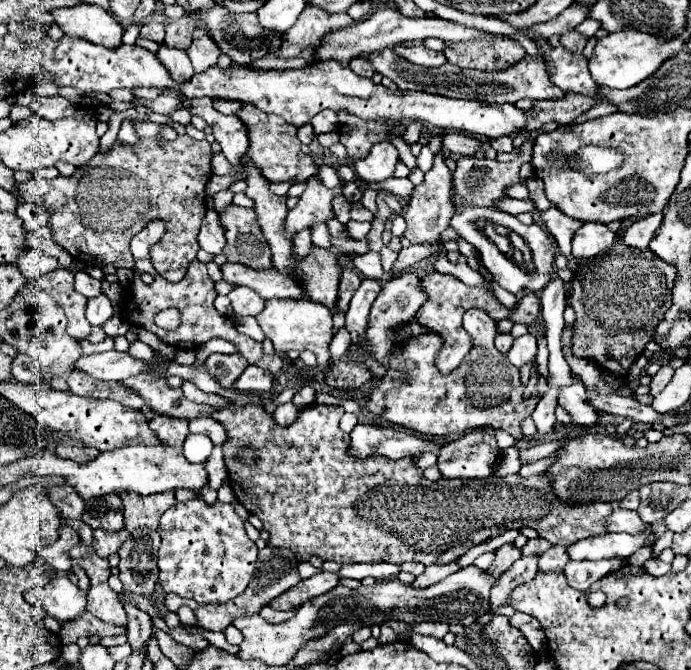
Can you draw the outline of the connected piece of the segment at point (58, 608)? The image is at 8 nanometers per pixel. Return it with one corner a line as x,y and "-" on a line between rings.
57,574
43,586
35,586
25,592
25,600
45,610
45,614
67,622
75,620
85,612
87,594
79,590
67,574

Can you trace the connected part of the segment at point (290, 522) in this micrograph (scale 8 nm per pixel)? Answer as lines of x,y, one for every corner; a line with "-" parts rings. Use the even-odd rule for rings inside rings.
153,372
125,378
123,386
143,394
143,400
155,414
179,420
211,416
221,422
229,434
227,444
223,444
223,456
231,490
271,534
269,546
259,550
257,570
247,590
231,602
207,604
195,610
205,630
223,632
235,618
257,614
301,580
297,564
307,562
313,554
337,564
403,564
411,560
425,566
447,564
463,556
471,546
523,526
535,528
551,544
571,546
577,540
605,534
603,524
613,510
607,502
589,502
583,506
559,502
547,474
529,478
519,474
505,478
489,476
485,480
443,478
431,482
413,464
413,458
351,458
347,454
349,434
339,428
339,420
345,414
341,406
309,406
295,424
281,428
263,406
241,408
229,404
227,408
213,410
213,406
189,402
181,388
169,388
167,380
157,378
-
243,446
257,448
259,460
255,466
239,462
237,452

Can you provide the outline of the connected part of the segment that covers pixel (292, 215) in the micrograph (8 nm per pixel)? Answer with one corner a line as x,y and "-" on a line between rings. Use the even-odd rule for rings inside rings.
317,176
307,180
307,190
299,198
299,204
287,212
285,218
285,232
287,236
295,236
297,232
309,228
315,222
327,222
333,216
331,200
341,190
325,188

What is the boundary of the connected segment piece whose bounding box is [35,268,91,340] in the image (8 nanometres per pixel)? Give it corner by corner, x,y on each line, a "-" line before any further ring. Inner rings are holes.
57,268
43,278
35,280
35,286
47,290
55,302
63,308
67,320
69,320
69,334
77,340
85,340
91,332
91,324
85,318
85,308
87,308
87,298
73,288
73,278
75,274
65,268

